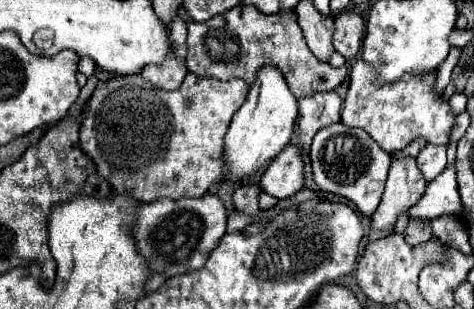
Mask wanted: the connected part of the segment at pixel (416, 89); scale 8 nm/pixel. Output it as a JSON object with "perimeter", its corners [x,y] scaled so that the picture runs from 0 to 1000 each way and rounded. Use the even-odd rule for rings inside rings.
{"perimeter":[[[757,194],[741,227],[741,278],[719,356],[719,395],[770,421],[812,492],[829,498],[850,485],[867,453],[892,440],[914,466],[943,466],[960,375],[947,337],[914,304],[918,246],[880,239],[859,246],[829,272],[804,272],[795,227]]]}

